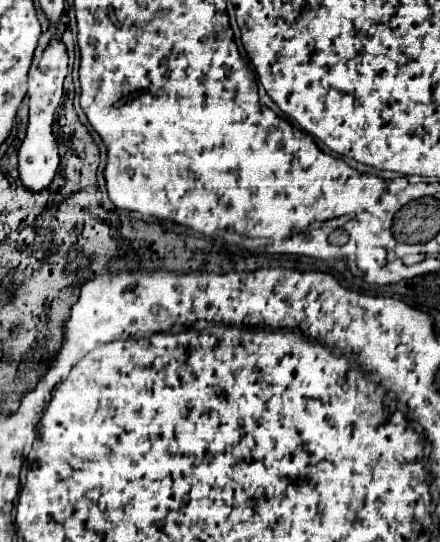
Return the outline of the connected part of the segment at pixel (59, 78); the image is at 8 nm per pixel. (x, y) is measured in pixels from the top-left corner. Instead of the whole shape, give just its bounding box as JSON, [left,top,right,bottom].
[19,39,67,193]

